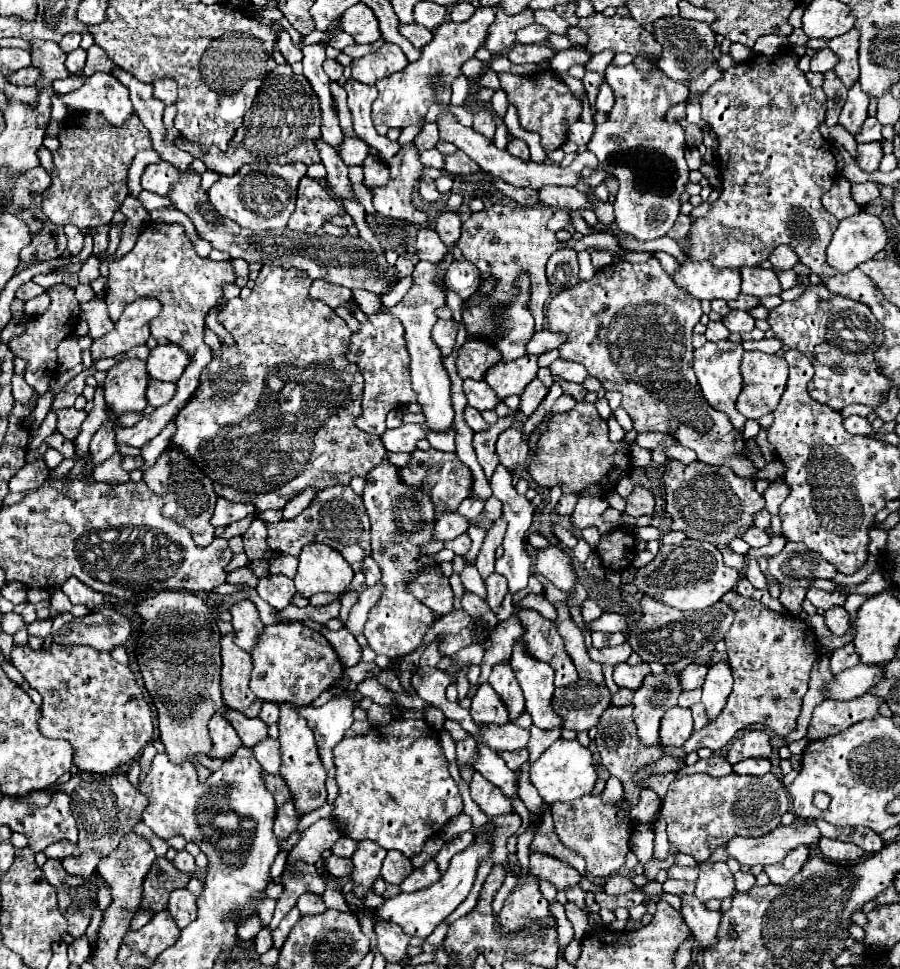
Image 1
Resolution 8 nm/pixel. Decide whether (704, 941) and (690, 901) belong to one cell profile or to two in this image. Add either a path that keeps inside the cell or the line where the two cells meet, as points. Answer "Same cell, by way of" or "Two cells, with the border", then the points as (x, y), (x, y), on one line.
Same cell, by way of (699, 910)

